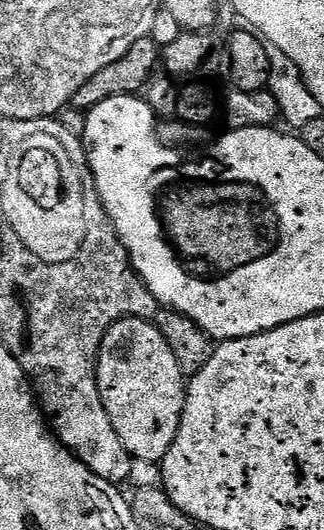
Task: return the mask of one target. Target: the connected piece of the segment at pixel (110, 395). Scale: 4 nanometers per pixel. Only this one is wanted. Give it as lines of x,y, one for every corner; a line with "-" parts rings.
148,319
113,323
98,354
98,388
120,441
139,464
161,464
174,447
186,408
187,376
161,326

